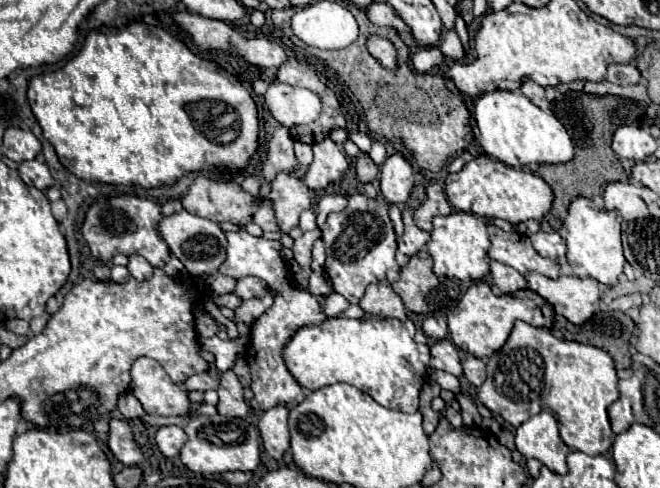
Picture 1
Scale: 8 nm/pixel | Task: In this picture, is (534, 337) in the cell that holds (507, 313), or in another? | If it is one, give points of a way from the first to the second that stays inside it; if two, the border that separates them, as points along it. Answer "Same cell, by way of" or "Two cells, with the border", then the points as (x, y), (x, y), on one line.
Two cells, with the border (493, 354), (499, 348), (502, 348), (503, 344), (509, 339), (509, 334), (511, 334), (516, 321), (523, 321), (531, 326), (550, 329)

